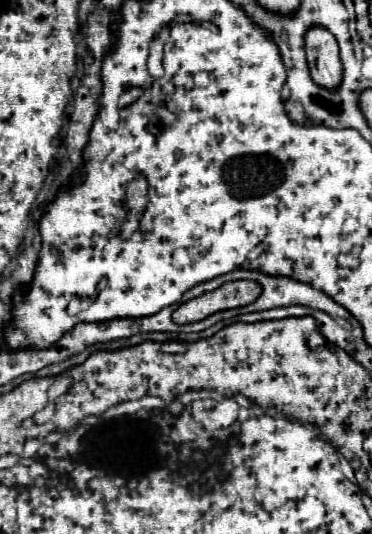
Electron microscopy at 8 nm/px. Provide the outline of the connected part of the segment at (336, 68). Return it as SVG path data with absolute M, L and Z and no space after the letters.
M311 27L305 35L305 51L311 79L323 89L337 89L341 85L343 65L335 37L323 27Z

